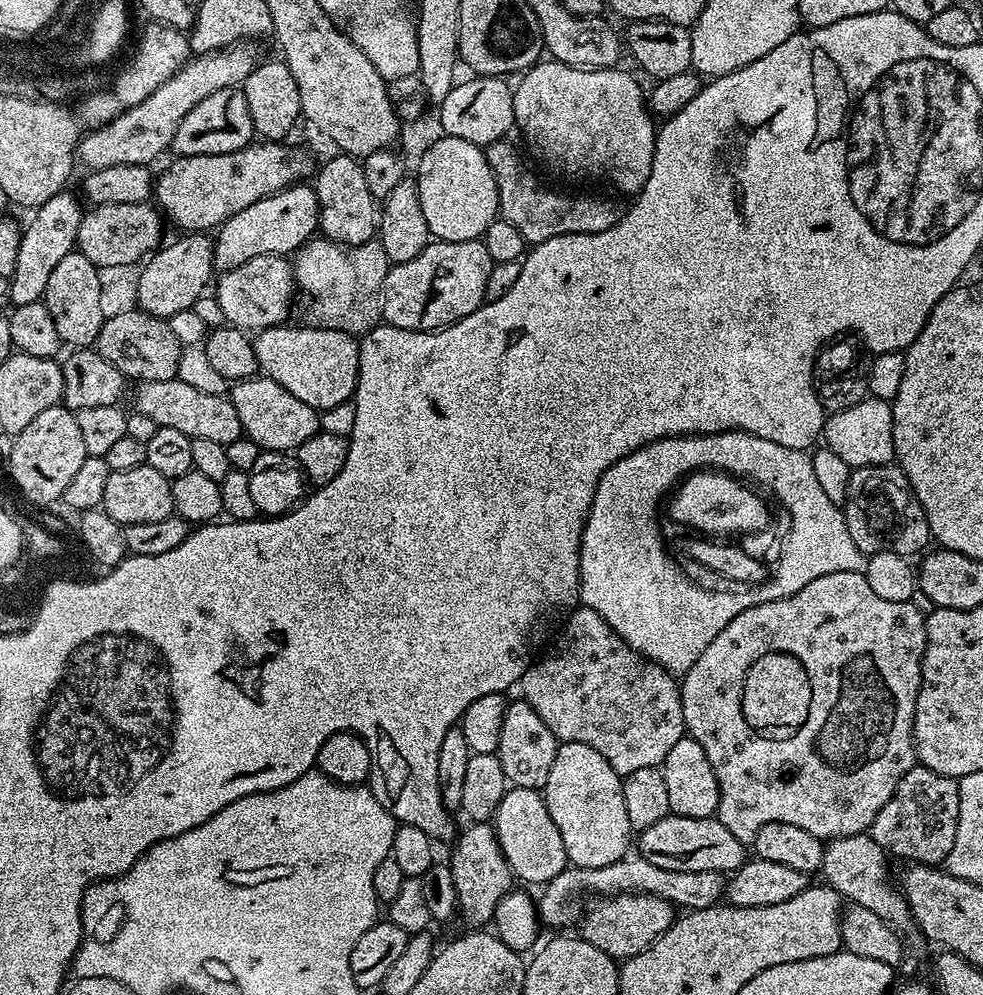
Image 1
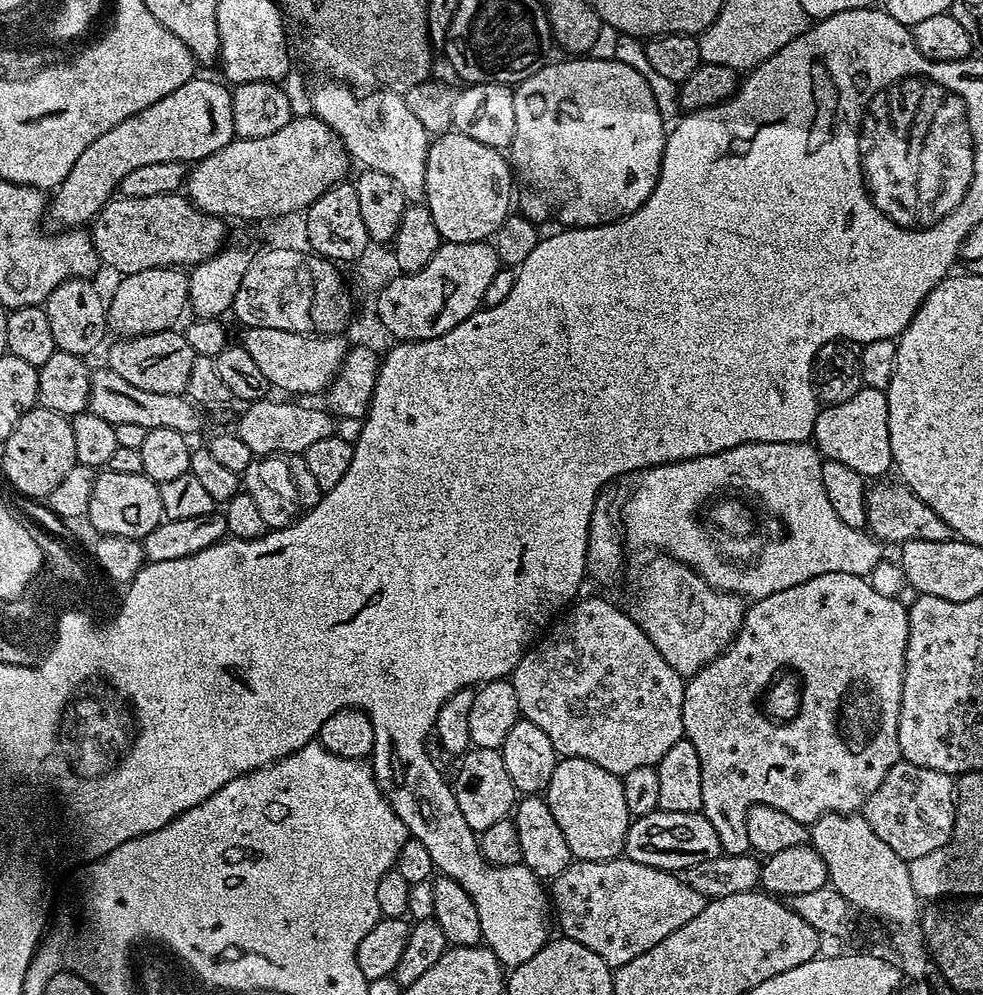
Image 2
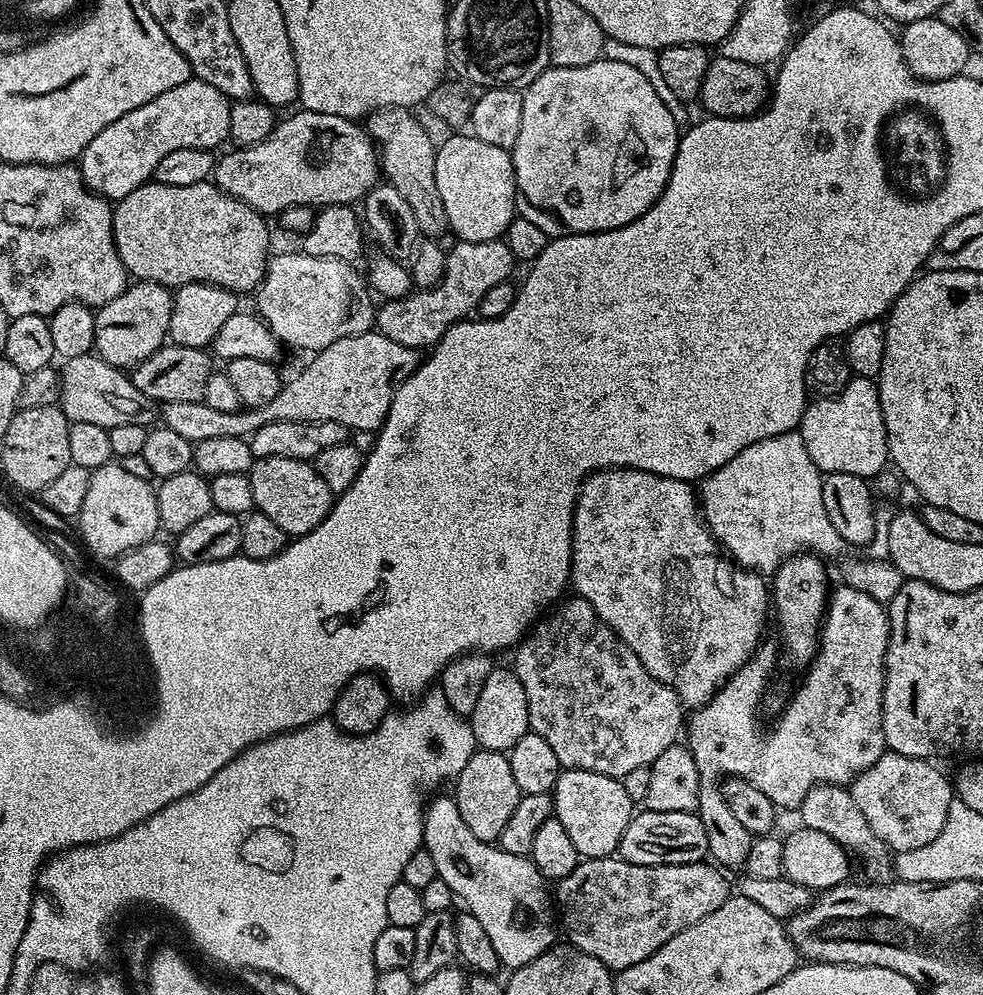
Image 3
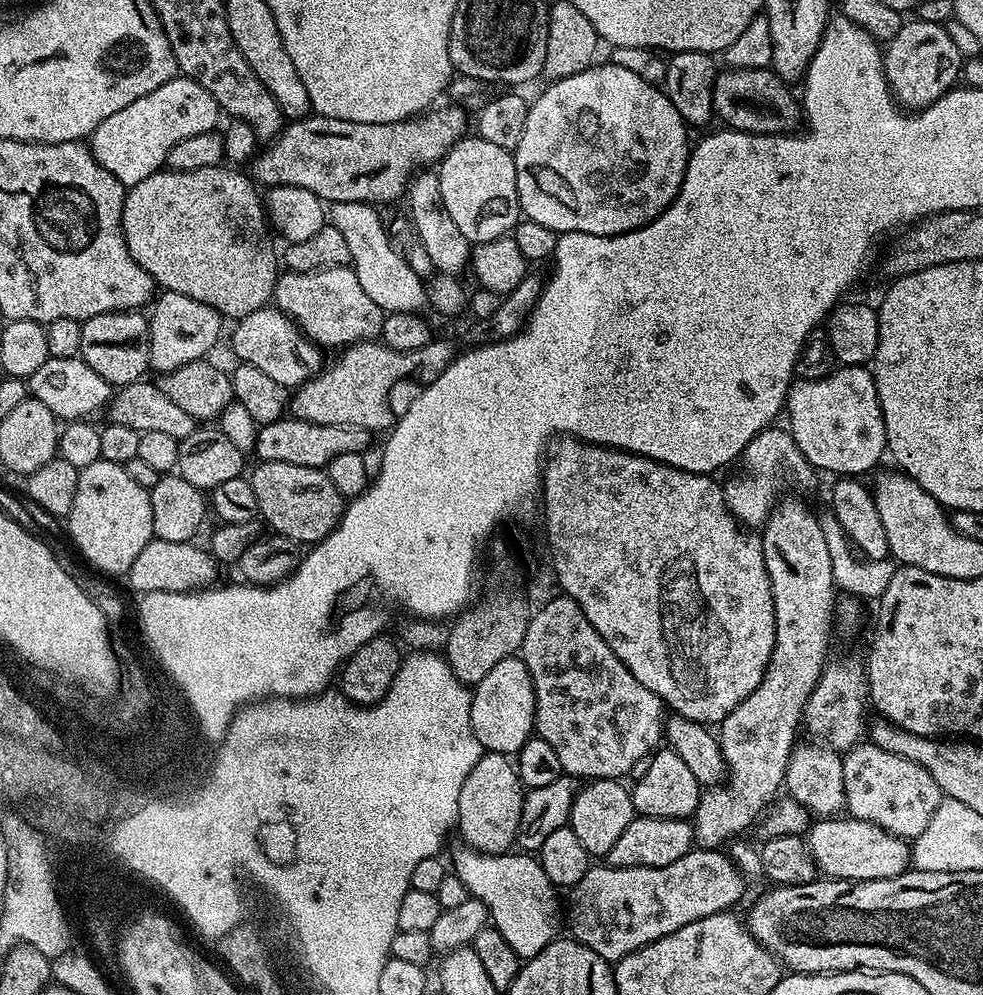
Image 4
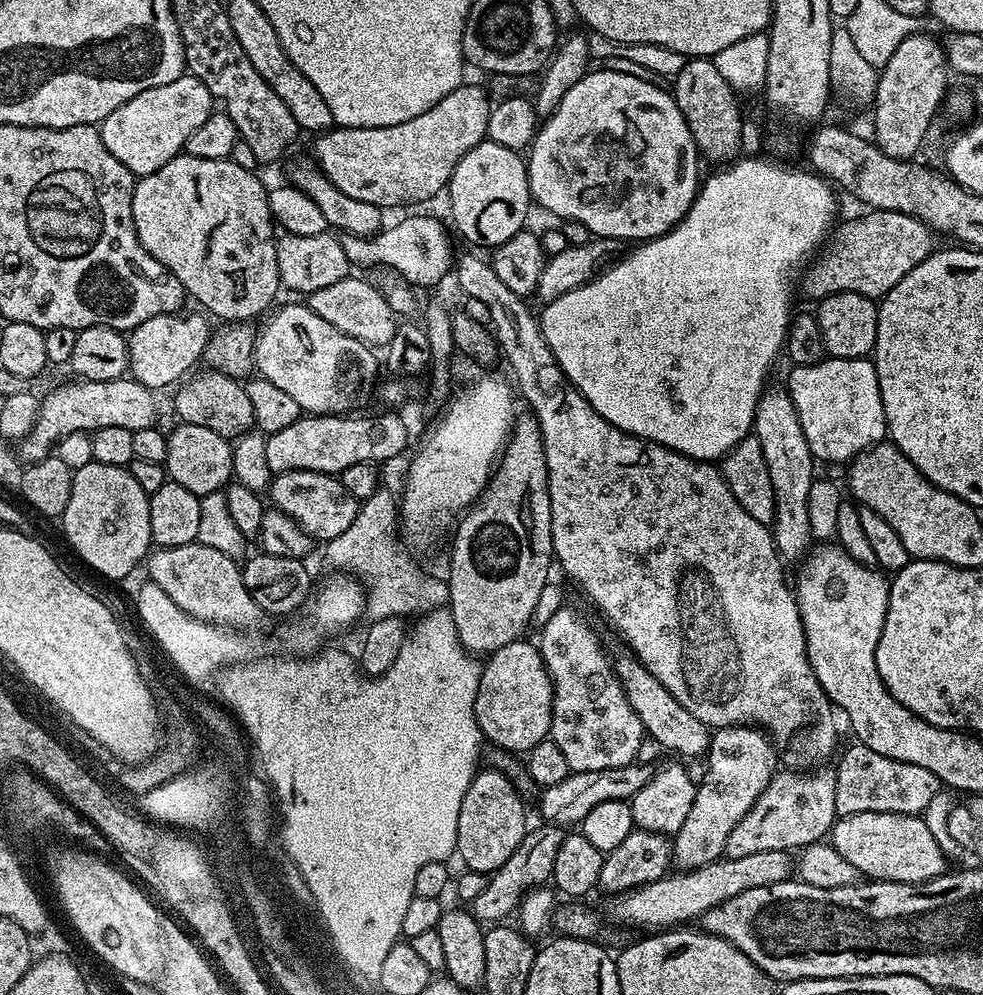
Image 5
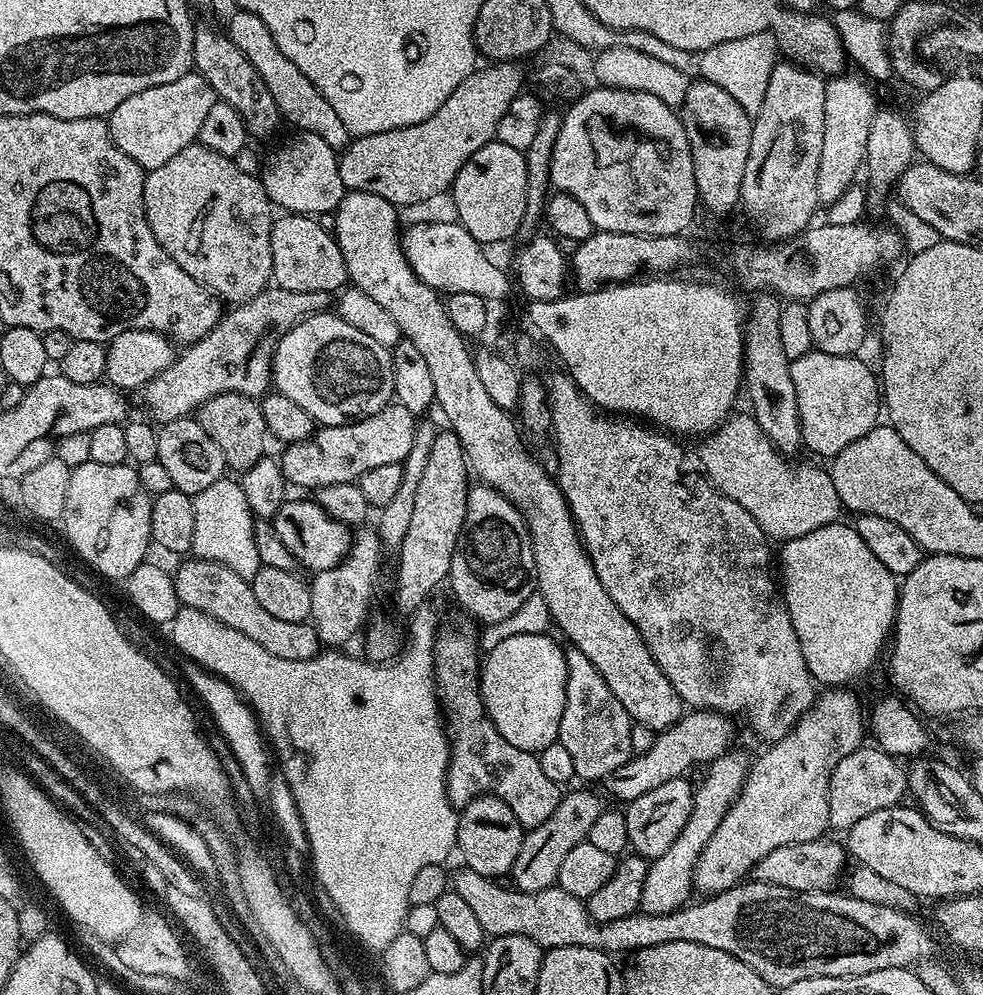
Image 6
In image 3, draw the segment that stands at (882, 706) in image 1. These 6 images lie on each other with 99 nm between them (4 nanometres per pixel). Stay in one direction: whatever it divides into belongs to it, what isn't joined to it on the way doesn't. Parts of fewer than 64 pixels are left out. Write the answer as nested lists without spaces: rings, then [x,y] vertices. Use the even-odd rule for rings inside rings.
[[[840,586],[837,592],[835,589],[829,595],[828,607],[824,610],[820,626],[818,651],[807,665],[808,673],[805,674],[804,681],[797,686],[792,701],[784,708],[784,713],[777,718],[772,732],[767,732],[760,725],[756,715],[760,712],[760,703],[764,700],[768,679],[776,668],[778,648],[775,643],[774,645],[768,642],[761,643],[756,653],[714,693],[711,700],[699,705],[693,711],[696,713],[693,716],[691,713],[687,717],[686,747],[692,752],[700,775],[698,815],[702,826],[706,826],[708,856],[721,869],[739,869],[746,854],[750,854],[750,846],[754,839],[746,830],[746,826],[742,826],[742,822],[734,818],[734,813],[726,802],[722,785],[727,777],[737,776],[758,786],[758,790],[762,790],[762,794],[766,794],[766,798],[771,800],[799,802],[806,798],[806,794],[815,784],[851,785],[856,776],[862,774],[862,770],[878,762],[878,758],[886,750],[882,730],[882,694],[884,659],[889,638],[890,622],[887,607],[870,598],[870,594],[862,594],[862,590]]]

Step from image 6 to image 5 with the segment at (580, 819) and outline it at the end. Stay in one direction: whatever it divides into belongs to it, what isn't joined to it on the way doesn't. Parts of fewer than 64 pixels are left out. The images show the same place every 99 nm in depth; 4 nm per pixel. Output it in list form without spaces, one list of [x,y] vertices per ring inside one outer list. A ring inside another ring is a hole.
[[[549,823],[540,827],[544,828],[533,827],[525,832],[518,850],[514,850],[514,854],[506,858],[506,862],[498,871],[491,873],[486,890],[482,890],[482,894],[478,894],[478,898],[470,902],[470,911],[477,920],[481,922],[503,921],[504,915],[511,908],[513,911],[514,905],[523,897],[526,890],[547,885],[551,881],[554,858],[558,858],[558,846],[562,846],[566,832],[563,827]]]

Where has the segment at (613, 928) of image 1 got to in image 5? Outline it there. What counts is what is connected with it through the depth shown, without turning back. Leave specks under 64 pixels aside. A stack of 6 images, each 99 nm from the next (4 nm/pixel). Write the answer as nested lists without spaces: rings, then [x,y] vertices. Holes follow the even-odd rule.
[[[762,850],[758,854],[746,854],[746,858],[721,858],[688,871],[672,870],[661,880],[613,895],[608,912],[618,923],[629,924],[632,928],[668,930],[682,926],[697,921],[706,910],[726,902],[726,898],[734,898],[734,894],[742,894],[742,890],[774,886],[789,879],[793,875],[794,864],[788,861],[788,856],[787,851]]]

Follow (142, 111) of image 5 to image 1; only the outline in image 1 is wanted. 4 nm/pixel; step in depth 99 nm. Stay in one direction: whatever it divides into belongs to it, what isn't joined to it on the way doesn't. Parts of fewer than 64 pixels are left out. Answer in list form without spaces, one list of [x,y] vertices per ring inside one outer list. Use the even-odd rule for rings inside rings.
[[[239,87],[223,88],[208,98],[202,98],[202,102],[198,102],[182,122],[178,122],[170,148],[173,153],[176,151],[177,157],[230,154],[234,150],[242,150],[253,140],[250,106],[246,106],[243,91]],[[59,192],[54,194],[54,198],[42,202],[39,208],[31,213],[32,221],[26,226],[23,225],[16,255],[16,268],[10,277],[10,300],[15,306],[37,303],[43,297],[46,282],[54,271],[54,266],[58,266],[58,262],[62,262],[62,258],[66,258],[66,254],[76,248],[82,207],[80,208],[81,201],[76,201],[70,192]]]

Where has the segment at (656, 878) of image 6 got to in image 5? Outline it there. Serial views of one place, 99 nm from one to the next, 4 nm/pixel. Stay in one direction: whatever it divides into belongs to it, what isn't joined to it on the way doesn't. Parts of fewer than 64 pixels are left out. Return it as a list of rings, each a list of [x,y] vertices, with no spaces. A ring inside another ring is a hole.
[[[736,724],[733,728],[718,728],[711,733],[707,760],[708,766],[697,785],[694,803],[672,838],[673,863],[683,871],[723,857],[731,830],[752,809],[762,790],[775,776],[778,749],[759,727]]]

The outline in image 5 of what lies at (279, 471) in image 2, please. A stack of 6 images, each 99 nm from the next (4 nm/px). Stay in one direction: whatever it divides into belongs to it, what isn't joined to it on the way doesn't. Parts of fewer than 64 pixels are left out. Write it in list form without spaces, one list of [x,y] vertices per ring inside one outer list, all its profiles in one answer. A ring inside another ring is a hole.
[[[290,470],[273,475],[270,485],[272,492],[271,507],[286,514],[313,541],[327,542],[345,533],[360,510],[360,504],[342,486],[342,482],[326,472],[311,472],[310,470]]]

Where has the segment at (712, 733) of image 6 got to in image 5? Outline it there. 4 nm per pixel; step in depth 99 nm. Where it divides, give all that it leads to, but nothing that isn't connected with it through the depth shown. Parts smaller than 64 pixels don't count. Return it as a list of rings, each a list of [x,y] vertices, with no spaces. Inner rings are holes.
[[[635,762],[626,766],[614,766],[614,770],[586,770],[585,772],[569,772],[558,786],[543,789],[540,795],[541,821],[557,826],[579,825],[590,814],[598,802],[614,802],[615,800],[631,801],[633,796],[650,782],[654,775],[651,764],[637,764]]]

